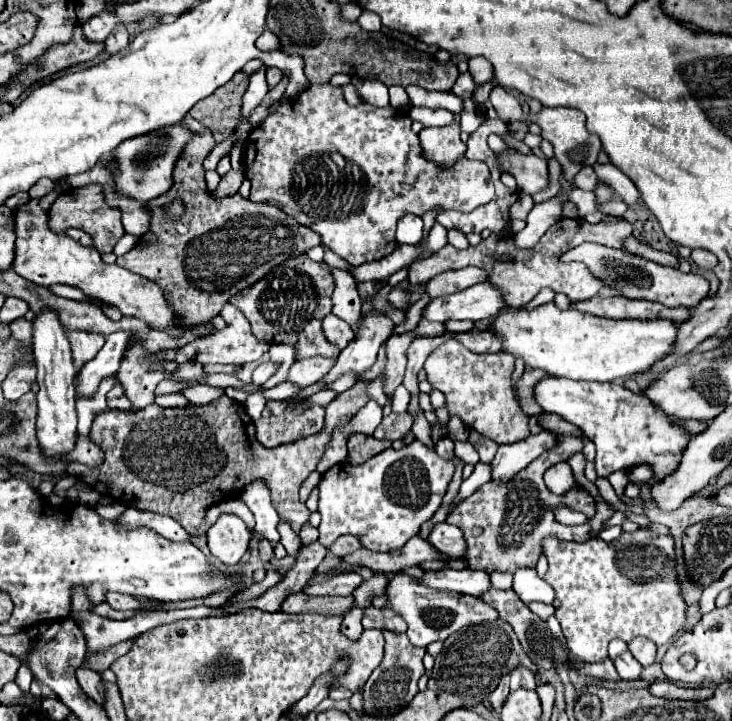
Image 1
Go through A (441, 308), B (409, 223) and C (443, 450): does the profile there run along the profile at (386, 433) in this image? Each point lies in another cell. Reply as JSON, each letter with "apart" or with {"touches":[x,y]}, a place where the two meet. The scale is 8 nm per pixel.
{"A":"apart","B":"apart","C":"apart"}

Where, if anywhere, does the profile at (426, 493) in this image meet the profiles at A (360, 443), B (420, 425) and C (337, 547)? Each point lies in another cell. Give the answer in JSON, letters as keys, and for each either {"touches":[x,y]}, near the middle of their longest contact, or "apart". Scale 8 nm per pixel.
{"A":{"touches":[369,457]},"B":{"touches":[424,443]},"C":{"touches":[346,534]}}

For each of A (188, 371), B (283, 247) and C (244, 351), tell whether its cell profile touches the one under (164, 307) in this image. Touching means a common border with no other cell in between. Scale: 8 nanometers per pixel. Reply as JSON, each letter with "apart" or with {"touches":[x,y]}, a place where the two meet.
{"A":"apart","B":{"touches":[164,293]},"C":{"touches":[207,335]}}

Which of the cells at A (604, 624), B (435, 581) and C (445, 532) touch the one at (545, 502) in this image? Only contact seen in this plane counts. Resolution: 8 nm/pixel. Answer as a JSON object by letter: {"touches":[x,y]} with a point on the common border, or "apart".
{"A":{"touches":[561,540]},"B":{"touches":[479,569]},"C":{"touches":[463,535]}}

